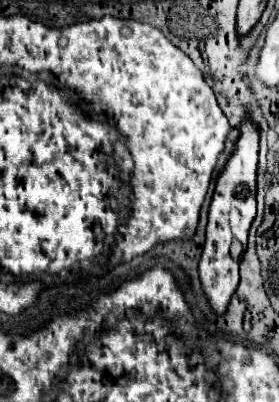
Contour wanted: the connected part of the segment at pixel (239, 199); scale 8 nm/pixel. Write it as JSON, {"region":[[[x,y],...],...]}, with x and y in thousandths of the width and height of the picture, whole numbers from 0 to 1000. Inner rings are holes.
{"region":[[[903,296],[860,306],[860,341],[839,361],[839,381],[810,400],[781,435],[774,475],[753,505],[738,604],[717,644],[717,694],[731,729],[774,779],[803,779],[832,729],[853,714],[853,659],[889,609],[889,575],[918,540],[918,425],[925,425],[925,376],[932,336]]]}

